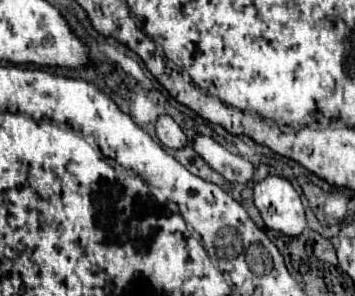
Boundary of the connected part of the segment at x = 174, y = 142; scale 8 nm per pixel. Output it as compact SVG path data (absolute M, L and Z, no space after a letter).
M168 115L160 116L156 121L156 135L163 146L181 150L187 146L187 136L181 130L181 126Z

